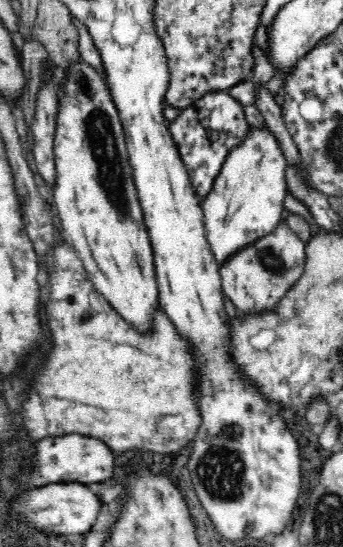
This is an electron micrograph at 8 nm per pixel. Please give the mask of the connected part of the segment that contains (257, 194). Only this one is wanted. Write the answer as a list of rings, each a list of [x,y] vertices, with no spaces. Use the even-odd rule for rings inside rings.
[[[267,126],[249,127],[242,141],[226,156],[214,185],[201,200],[206,239],[219,265],[230,256],[270,235],[284,221],[287,183],[286,156]]]

